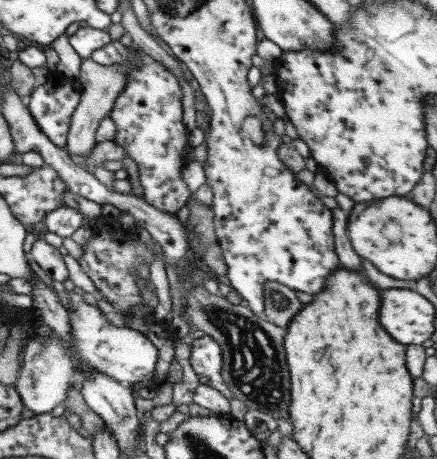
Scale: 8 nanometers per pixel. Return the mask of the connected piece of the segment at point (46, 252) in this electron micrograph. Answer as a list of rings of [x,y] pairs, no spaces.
[[[42,236],[33,243],[31,253],[32,259],[40,265],[48,277],[52,277],[52,280],[63,282],[69,278],[63,249],[50,245]]]

